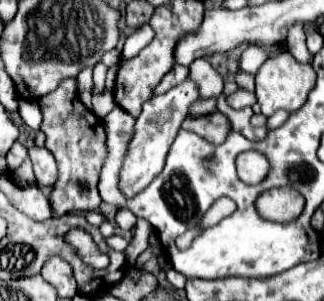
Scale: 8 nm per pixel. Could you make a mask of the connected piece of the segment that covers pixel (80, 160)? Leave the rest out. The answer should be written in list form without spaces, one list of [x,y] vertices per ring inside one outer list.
[[[62,81],[56,91],[40,99],[42,103],[42,131],[46,133],[46,149],[56,157],[58,163],[58,181],[50,193],[52,217],[62,217],[76,211],[94,211],[100,205],[98,195],[98,177],[106,157],[106,133],[102,119],[98,119],[90,109],[86,109],[76,91],[76,81]]]

